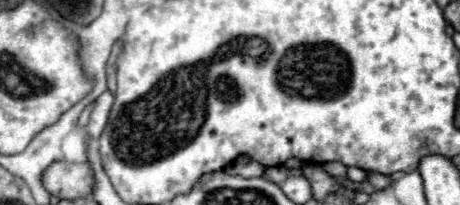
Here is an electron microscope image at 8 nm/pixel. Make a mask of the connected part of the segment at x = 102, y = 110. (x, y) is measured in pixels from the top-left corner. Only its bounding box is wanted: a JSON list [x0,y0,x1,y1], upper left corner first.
[88,92,114,138]

